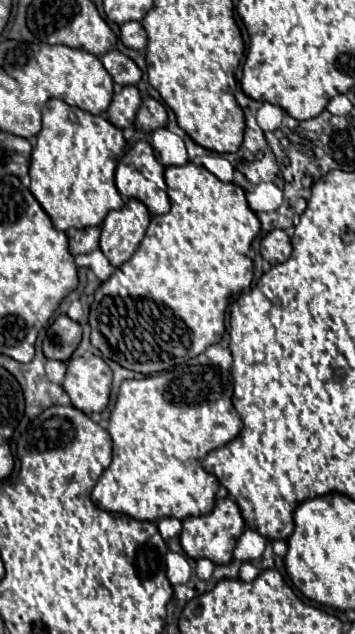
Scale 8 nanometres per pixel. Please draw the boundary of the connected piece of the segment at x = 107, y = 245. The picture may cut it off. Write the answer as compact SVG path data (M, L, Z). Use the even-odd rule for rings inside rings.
M130 199L120 211L110 211L102 223L100 249L114 267L120 267L132 257L140 245L151 216L136 199Z

